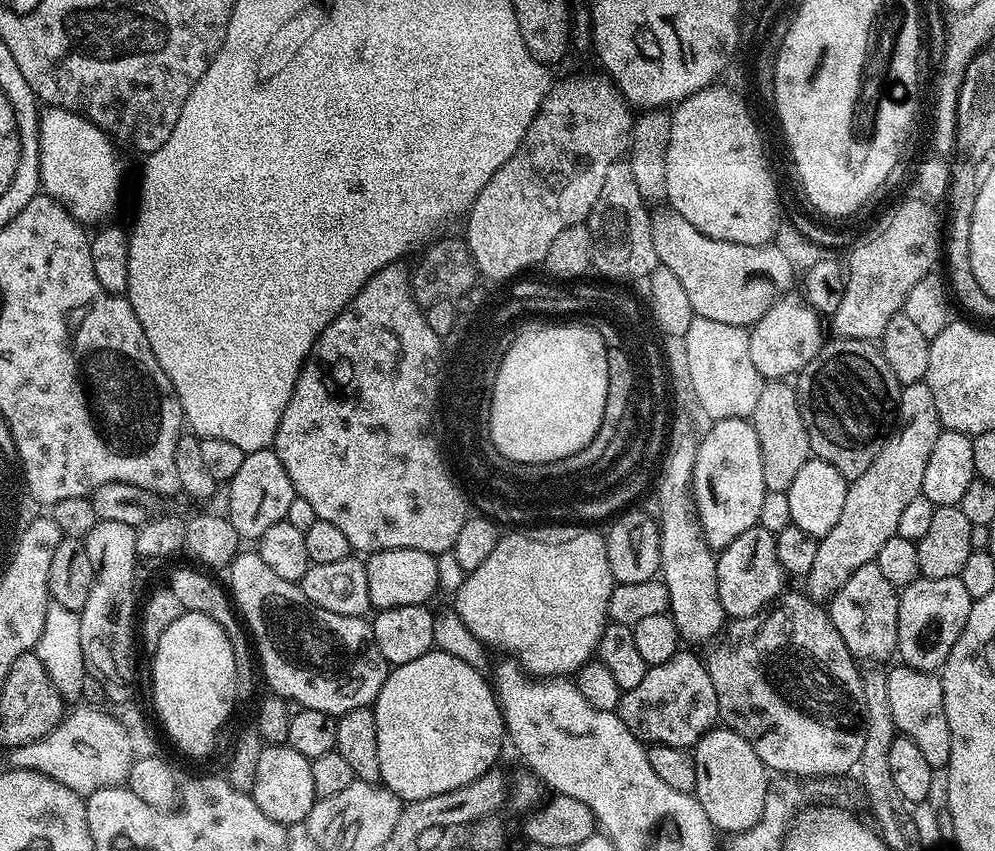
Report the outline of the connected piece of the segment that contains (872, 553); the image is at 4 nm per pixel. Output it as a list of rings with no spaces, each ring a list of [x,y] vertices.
[[[927,383],[903,385],[900,404],[896,407],[896,425],[889,432],[882,450],[878,450],[878,458],[874,458],[866,474],[849,483],[846,503],[842,505],[842,514],[834,530],[819,537],[814,566],[810,566],[810,574],[806,578],[806,592],[813,600],[831,601],[832,595],[848,581],[850,574],[873,563],[878,550],[882,550],[882,546],[896,535],[902,509],[921,495],[926,462],[930,462],[934,442],[938,442],[941,431],[934,394],[930,394]]]

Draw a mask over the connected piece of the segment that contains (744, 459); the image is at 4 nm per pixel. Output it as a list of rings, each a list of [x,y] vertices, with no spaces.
[[[731,417],[728,420],[717,420],[712,429],[699,437],[696,445],[696,462],[692,475],[692,499],[696,502],[696,516],[704,532],[704,540],[714,550],[730,546],[738,534],[757,527],[762,514],[762,498],[769,492],[762,478],[762,454],[758,446],[758,434],[747,419]]]

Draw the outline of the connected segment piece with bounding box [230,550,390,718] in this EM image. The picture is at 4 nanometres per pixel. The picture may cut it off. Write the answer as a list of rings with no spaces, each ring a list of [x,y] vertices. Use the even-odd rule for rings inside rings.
[[[259,551],[237,552],[230,565],[231,572],[231,599],[254,637],[254,648],[258,653],[258,664],[262,669],[263,679],[264,676],[268,679],[268,684],[272,687],[270,689],[275,695],[283,697],[286,701],[293,699],[302,702],[304,708],[322,710],[337,718],[350,710],[375,705],[384,680],[388,677],[390,666],[382,658],[374,642],[371,623],[365,617],[330,614],[330,610],[314,606],[314,602],[310,602],[310,598],[302,594],[299,583],[291,584],[278,578],[278,574],[274,574],[274,570],[270,570],[270,566],[262,562]]]

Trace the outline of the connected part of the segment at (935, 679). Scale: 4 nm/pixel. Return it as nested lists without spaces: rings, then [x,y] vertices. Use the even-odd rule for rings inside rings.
[[[895,666],[887,669],[886,680],[892,718],[899,733],[910,738],[933,768],[949,763],[950,730],[946,719],[942,686],[937,673]]]

